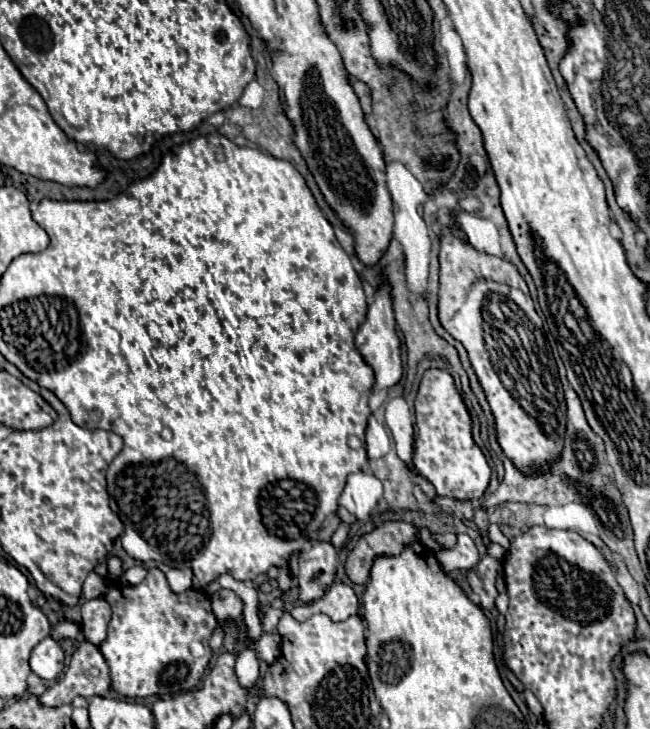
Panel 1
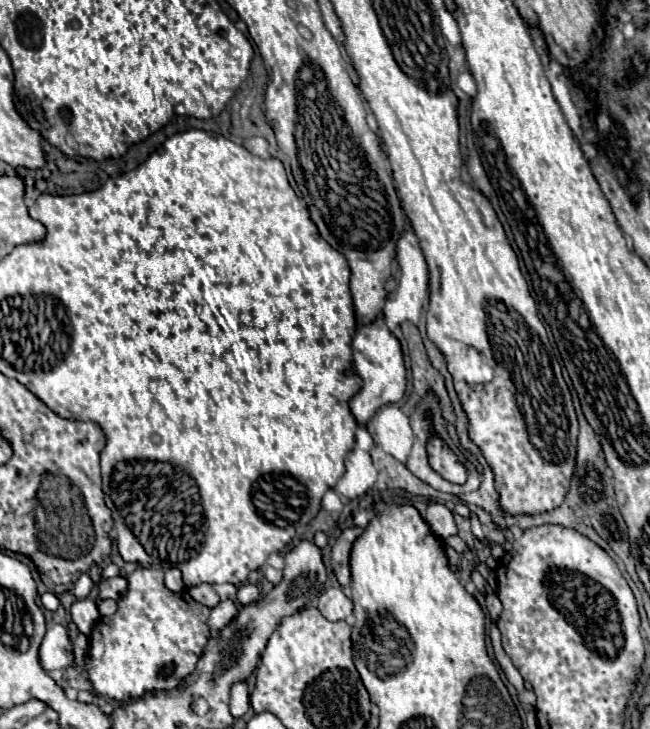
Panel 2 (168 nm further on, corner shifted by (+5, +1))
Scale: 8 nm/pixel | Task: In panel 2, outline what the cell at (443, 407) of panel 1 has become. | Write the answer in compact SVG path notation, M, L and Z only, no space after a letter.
M436 433L430 435L430 441L426 441L426 453L428 453L430 467L440 477L456 485L464 485L468 481L466 465L458 461L458 455L454 453L454 449L440 435Z

